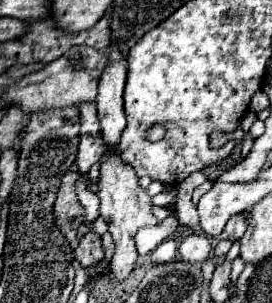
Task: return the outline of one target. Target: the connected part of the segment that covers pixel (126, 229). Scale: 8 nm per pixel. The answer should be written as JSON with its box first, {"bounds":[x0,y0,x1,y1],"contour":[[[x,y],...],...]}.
{"bounds":[97,151,159,279],"contour":[[[107,151],[101,157],[101,169],[99,169],[99,181],[97,181],[97,195],[101,199],[101,207],[99,207],[99,215],[107,221],[109,225],[109,233],[115,239],[115,255],[111,259],[111,273],[115,279],[125,279],[131,269],[135,267],[135,259],[137,259],[137,249],[135,249],[135,235],[141,227],[147,225],[159,225],[159,219],[153,217],[151,213],[151,197],[145,193],[145,189],[141,189],[137,185],[137,175],[131,167],[127,167],[127,163],[123,163],[121,155],[117,151]]]}

